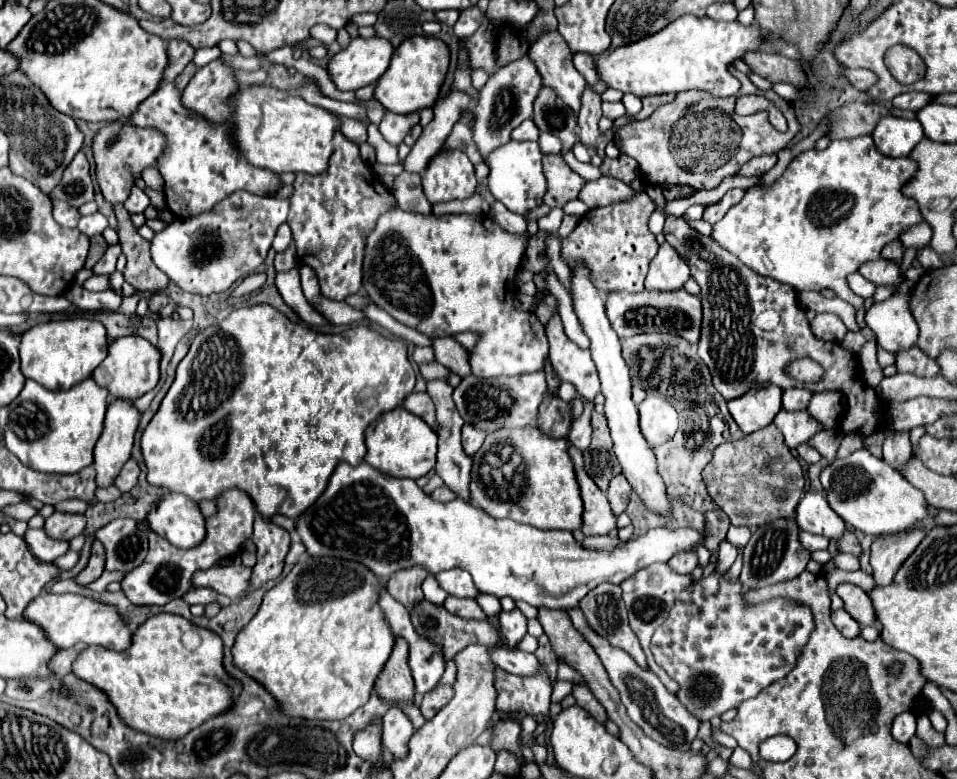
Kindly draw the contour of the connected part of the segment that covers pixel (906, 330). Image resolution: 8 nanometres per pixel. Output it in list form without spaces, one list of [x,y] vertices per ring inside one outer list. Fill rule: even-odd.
[[[906,280],[900,294],[890,296],[882,304],[874,304],[866,312],[866,324],[876,334],[878,344],[888,352],[910,350],[918,342],[918,326],[908,310],[908,296],[914,282]]]

